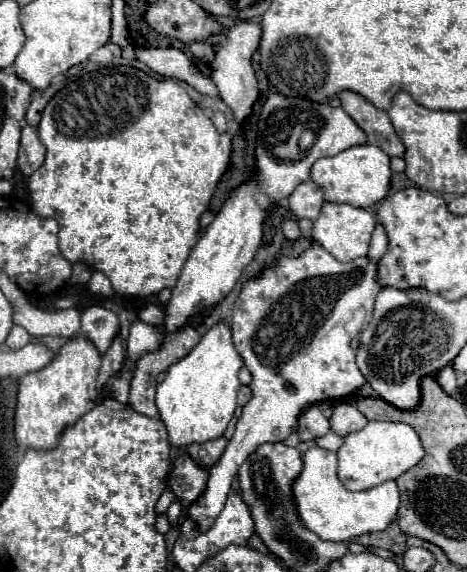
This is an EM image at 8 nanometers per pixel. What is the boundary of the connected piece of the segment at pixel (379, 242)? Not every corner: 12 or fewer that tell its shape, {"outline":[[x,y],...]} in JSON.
{"outline":[[377,225],[367,257],[379,261],[385,255],[389,237]]}

